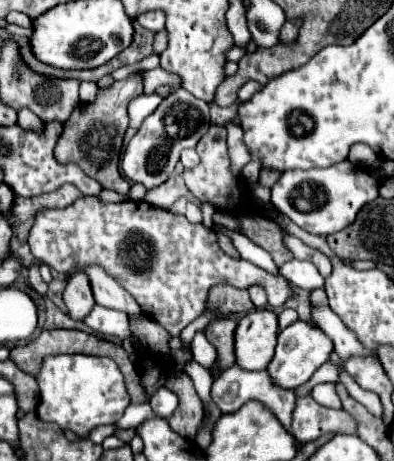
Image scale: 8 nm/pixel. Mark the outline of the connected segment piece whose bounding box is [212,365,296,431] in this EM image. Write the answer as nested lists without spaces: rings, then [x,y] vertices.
[[[236,365],[228,367],[218,379],[214,379],[214,385],[212,385],[212,399],[216,403],[216,407],[222,411],[222,413],[232,413],[236,411],[238,407],[242,407],[248,399],[258,399],[262,403],[268,405],[270,411],[274,411],[274,415],[284,423],[284,427],[290,431],[290,417],[292,417],[292,409],[294,409],[294,403],[296,403],[296,395],[294,395],[294,389],[282,389],[282,387],[276,387],[268,373],[266,371],[244,371]]]

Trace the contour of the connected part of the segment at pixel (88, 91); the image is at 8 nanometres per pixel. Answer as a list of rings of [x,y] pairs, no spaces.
[[[81,81],[79,97],[81,103],[91,103],[95,100],[98,86],[95,82]]]

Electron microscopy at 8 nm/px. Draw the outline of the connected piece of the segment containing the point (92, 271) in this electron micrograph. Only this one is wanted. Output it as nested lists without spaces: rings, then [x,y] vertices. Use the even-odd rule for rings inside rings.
[[[86,267],[84,271],[90,277],[90,285],[92,285],[94,299],[98,305],[122,311],[132,319],[138,319],[144,315],[138,303],[132,299],[132,295],[126,293],[110,275],[106,275],[102,267]]]

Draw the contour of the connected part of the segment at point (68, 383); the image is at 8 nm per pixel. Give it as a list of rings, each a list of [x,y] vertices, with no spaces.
[[[48,355],[36,375],[40,387],[40,403],[36,415],[46,423],[56,423],[80,437],[96,425],[112,425],[130,405],[118,365],[108,357],[90,355]]]

